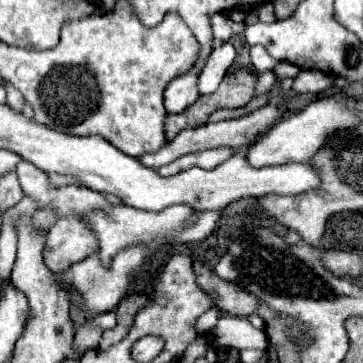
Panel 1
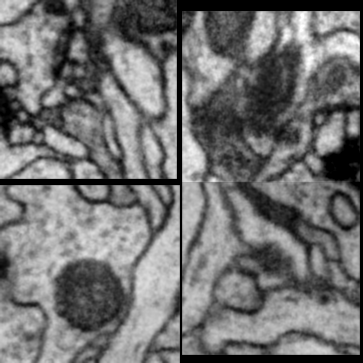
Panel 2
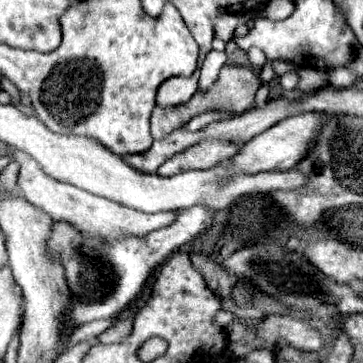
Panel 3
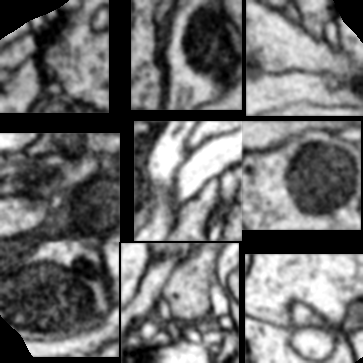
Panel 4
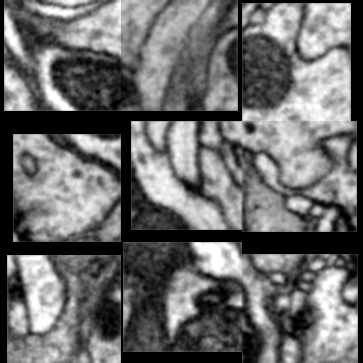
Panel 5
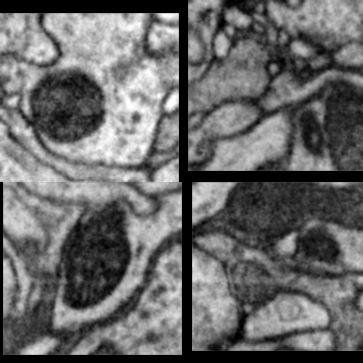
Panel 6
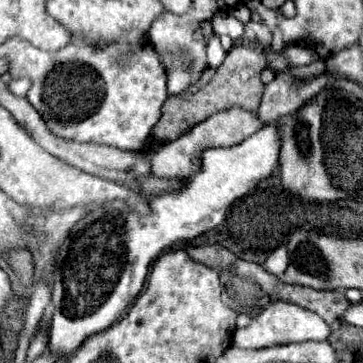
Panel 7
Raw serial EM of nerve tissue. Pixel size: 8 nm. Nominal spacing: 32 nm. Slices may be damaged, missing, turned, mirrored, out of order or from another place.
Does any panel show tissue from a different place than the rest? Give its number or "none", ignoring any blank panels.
none

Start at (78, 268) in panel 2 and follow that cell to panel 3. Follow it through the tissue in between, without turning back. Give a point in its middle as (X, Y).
(105, 74)

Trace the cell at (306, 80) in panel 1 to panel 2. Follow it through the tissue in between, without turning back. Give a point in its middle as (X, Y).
(77, 51)

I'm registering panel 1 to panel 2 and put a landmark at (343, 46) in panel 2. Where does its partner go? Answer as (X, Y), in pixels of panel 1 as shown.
(330, 344)

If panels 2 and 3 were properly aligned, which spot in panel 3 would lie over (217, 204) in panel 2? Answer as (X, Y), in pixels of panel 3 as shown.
(154, 225)

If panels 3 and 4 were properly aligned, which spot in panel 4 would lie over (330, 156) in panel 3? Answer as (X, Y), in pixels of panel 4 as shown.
(78, 281)

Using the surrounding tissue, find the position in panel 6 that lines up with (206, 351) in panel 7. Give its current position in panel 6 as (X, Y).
(217, 341)

